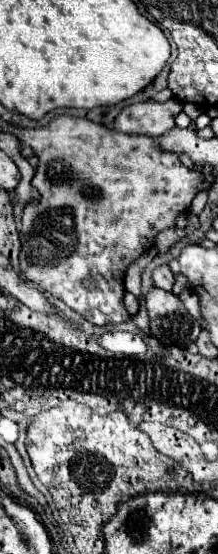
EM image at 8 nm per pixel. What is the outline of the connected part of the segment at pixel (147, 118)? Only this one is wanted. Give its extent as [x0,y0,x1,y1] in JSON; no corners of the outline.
[114,99,182,137]

